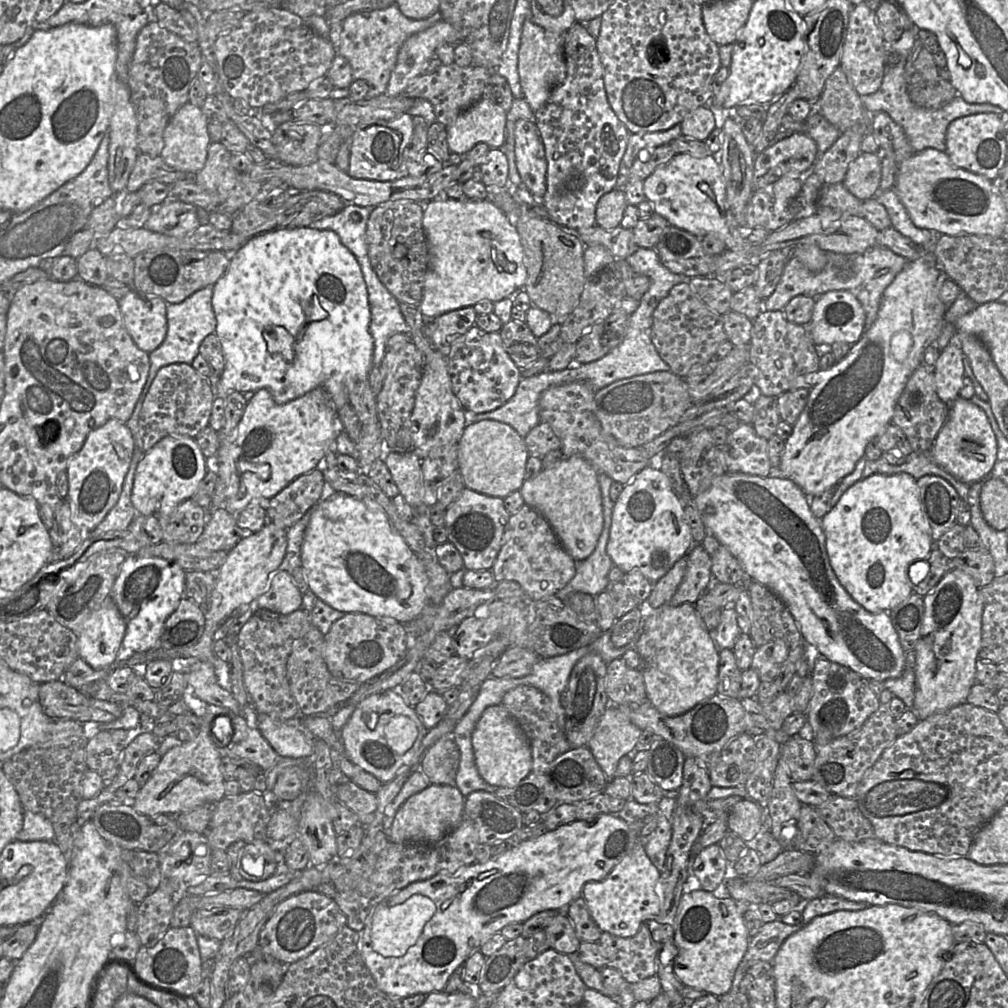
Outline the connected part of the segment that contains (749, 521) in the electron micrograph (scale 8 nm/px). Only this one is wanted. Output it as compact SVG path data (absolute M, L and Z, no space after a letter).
M726 472L691 501L706 527L706 534L714 536L729 549L749 580L766 586L785 603L799 626L803 640L814 646L821 656L849 667L868 680L897 678L904 671L906 652L889 613L867 611L841 585L829 562L821 522L811 513L811 497L786 477Z

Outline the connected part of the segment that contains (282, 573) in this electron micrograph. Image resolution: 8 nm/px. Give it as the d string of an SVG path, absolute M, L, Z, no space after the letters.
M278 570L271 579L269 588L249 605L252 613L266 609L279 614L289 614L301 608L302 593L285 570Z

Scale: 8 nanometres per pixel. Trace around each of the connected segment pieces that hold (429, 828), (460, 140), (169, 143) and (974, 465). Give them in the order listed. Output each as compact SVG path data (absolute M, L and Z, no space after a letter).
M429 784L400 806L390 830L385 832L389 840L395 843L435 844L456 828L464 818L464 799L455 785Z
M482 97L446 127L450 153L464 155L480 142L490 148L501 148L505 143L505 124L506 112Z
M190 102L182 105L164 130L164 144L160 156L165 163L187 174L196 174L200 171L205 165L208 148L211 143L207 125L208 120L200 107Z
M958 396L950 405L946 422L929 449L935 463L958 480L971 484L991 472L997 461L997 440L986 413L970 400Z

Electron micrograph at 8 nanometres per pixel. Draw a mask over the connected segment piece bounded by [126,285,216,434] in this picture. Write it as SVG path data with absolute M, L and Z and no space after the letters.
M213 285L203 287L185 300L179 303L172 303L167 305L167 333L162 344L154 351L149 353L150 368L148 378L143 391L136 403L133 414L127 421L132 434L137 432L138 420L142 410L143 401L149 391L149 388L157 375L157 372L164 366L174 363L192 364L194 358L199 354L199 346L203 339L215 332L216 318L212 308Z

